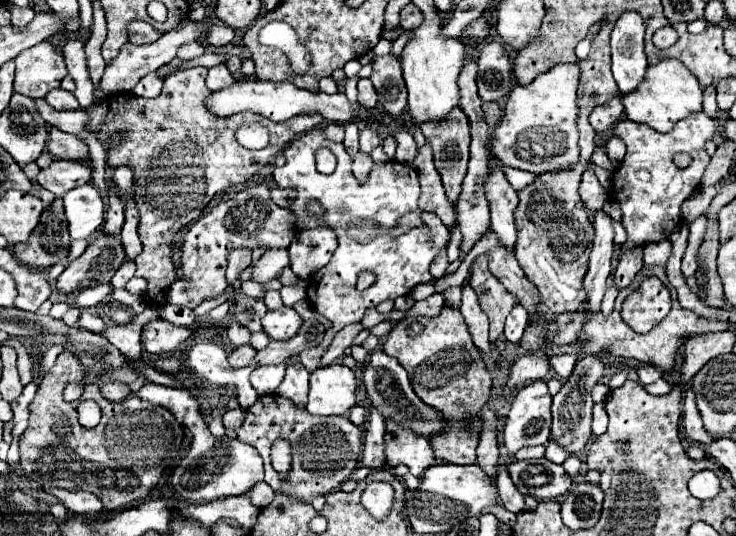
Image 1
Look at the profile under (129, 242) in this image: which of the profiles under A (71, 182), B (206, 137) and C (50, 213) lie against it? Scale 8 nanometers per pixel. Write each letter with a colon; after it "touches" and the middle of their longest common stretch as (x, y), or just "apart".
A: apart
B: touches (137, 228)
C: apart

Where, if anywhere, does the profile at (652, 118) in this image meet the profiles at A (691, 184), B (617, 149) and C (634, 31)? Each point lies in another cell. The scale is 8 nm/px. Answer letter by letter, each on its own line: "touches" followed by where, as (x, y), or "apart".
A: touches (660, 131)
B: apart
C: touches (639, 84)

